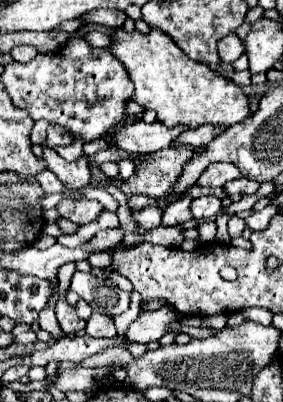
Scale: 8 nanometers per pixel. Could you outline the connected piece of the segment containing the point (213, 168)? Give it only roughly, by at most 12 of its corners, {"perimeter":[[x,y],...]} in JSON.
{"perimeter":[[212,162],[198,178],[200,186],[224,186],[242,172],[230,162]]}

